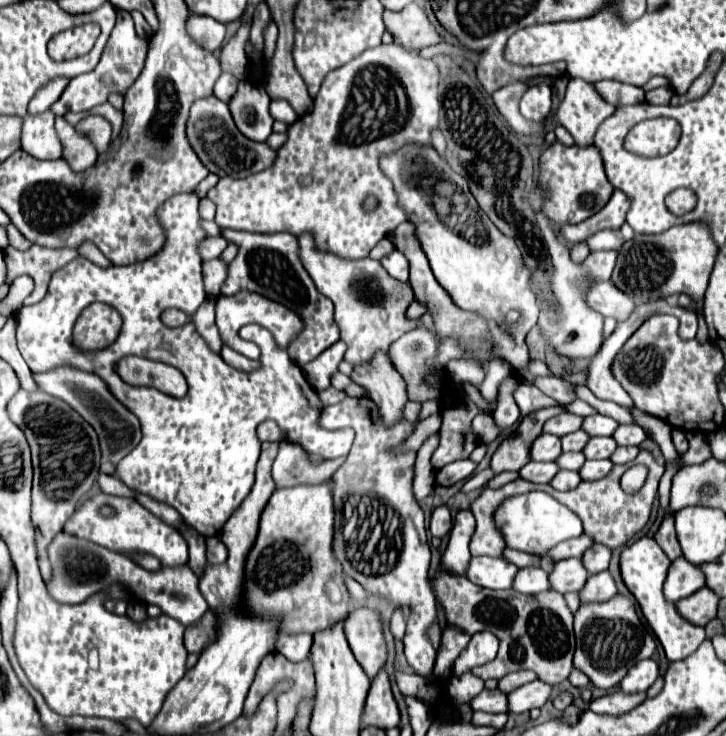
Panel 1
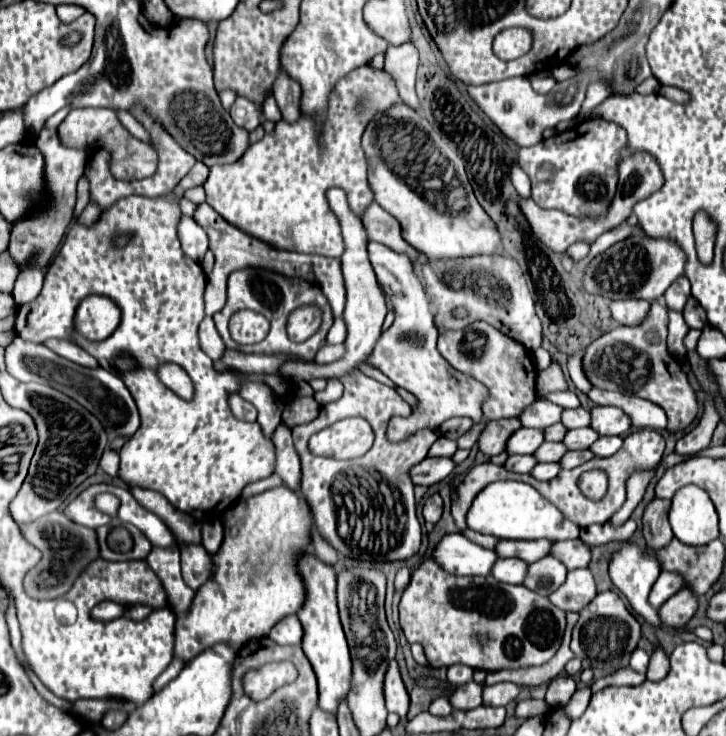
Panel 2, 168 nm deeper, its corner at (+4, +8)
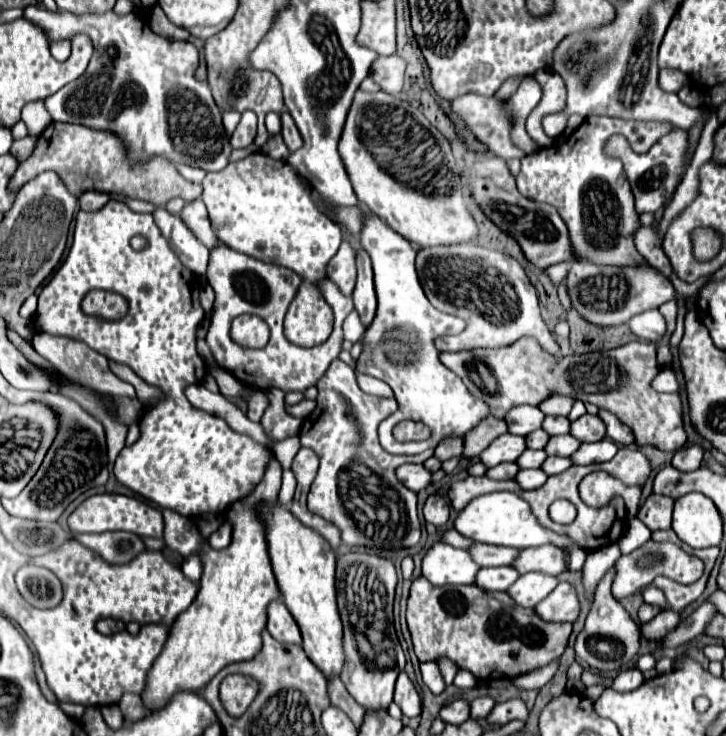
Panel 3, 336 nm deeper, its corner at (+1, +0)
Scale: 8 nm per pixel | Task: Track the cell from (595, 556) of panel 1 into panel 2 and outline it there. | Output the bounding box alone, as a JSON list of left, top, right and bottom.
[552,540,590,570]

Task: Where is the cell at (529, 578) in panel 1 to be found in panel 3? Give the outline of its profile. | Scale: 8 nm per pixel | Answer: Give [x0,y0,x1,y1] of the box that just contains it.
[475,568,519,592]

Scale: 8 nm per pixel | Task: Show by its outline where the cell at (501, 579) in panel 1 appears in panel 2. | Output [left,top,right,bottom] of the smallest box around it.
[432,534,496,576]

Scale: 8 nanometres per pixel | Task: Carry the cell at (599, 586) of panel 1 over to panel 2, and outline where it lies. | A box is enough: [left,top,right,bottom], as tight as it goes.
[548,568,596,612]

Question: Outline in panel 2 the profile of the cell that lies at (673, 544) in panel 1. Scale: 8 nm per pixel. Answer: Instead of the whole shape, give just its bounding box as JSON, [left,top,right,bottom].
[642,498,674,548]

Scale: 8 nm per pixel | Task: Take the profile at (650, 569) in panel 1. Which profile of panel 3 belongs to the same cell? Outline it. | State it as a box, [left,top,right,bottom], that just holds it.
[643,584,666,610]

